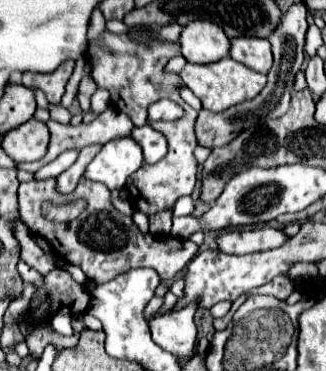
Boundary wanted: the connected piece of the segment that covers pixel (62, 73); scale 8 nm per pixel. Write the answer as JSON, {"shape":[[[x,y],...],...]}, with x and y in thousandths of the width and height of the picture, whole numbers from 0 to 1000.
{"shape":[[[206,164],[206,170],[187,170],[169,191],[144,197],[144,202],[107,202],[107,197],[77,191],[71,197],[71,229],[132,240],[144,256],[144,272],[181,278],[193,251],[199,251],[199,229],[224,197],[224,181],[230,181],[230,164]]]}

